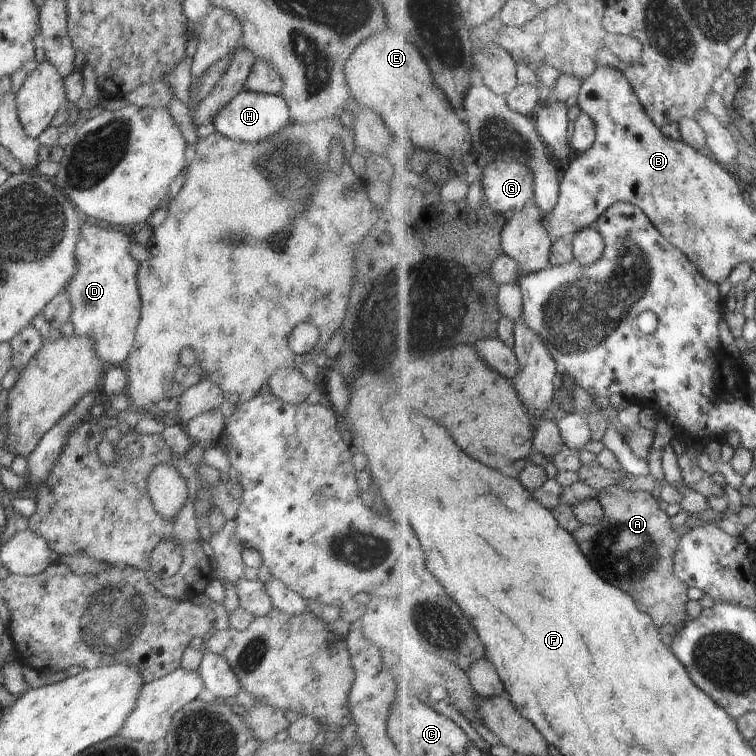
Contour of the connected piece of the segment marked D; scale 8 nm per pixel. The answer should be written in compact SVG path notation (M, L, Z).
M83 218L75 246L76 272L61 290L72 305L70 321L74 325L75 334L88 335L95 340L95 351L103 366L124 364L134 344L141 317L141 296L137 277L140 262L130 255L131 242L132 239L122 231L112 226L89 224Z

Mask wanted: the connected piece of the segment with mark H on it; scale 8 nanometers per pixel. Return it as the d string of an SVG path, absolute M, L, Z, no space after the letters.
M242 90L212 117L214 130L233 141L259 141L276 134L292 122L291 114L282 95Z

